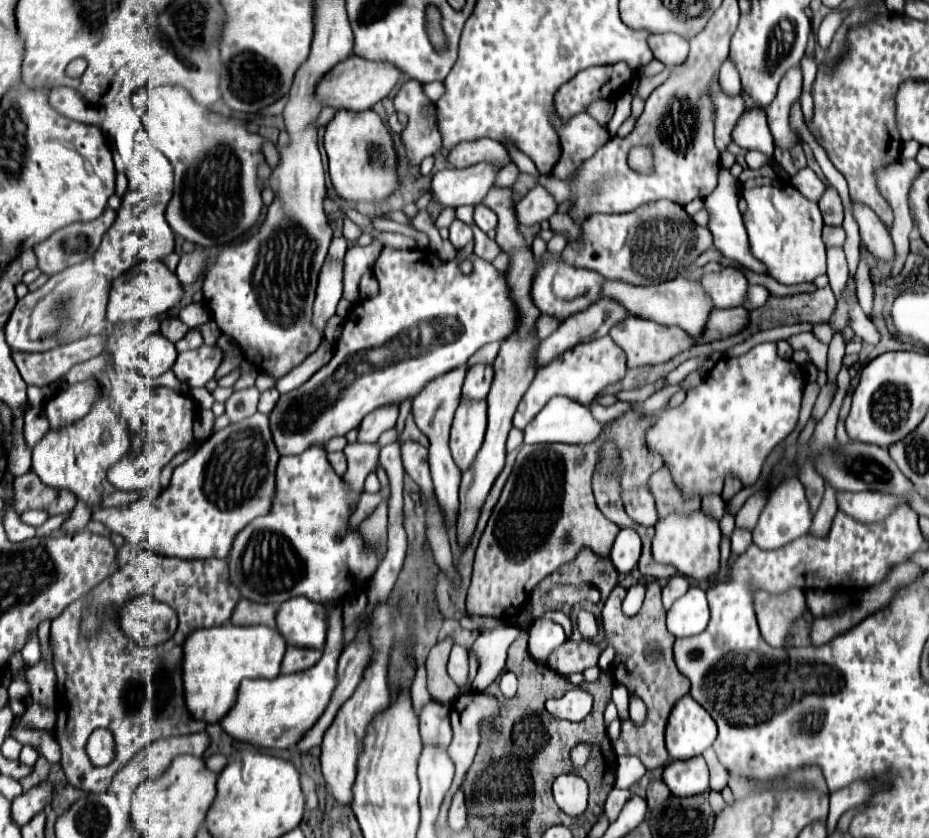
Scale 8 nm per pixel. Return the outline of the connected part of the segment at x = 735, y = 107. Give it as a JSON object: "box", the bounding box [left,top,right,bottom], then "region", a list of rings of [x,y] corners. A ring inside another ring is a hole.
{"box":[714,84,744,152],"region":[[[714,84],[714,104],[718,106],[718,116],[716,116],[716,148],[724,152],[728,144],[732,142],[732,130],[740,116],[744,114],[744,100],[742,96],[728,98],[718,84]]]}

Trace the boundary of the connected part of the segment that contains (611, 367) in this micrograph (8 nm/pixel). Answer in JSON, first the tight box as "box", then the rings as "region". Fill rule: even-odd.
{"box":[514,336,626,430],"region":[[[610,336],[598,338],[594,342],[586,342],[576,346],[574,350],[566,352],[562,358],[550,362],[550,366],[544,366],[536,372],[536,378],[532,380],[528,392],[524,394],[516,414],[514,414],[514,426],[524,430],[524,426],[546,406],[546,402],[554,396],[566,396],[580,404],[590,404],[608,384],[614,384],[622,380],[626,374],[626,356],[622,350],[612,342]]]}

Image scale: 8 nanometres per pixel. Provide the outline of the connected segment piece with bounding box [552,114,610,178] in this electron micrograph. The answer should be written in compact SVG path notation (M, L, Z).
M590 114L574 116L566 126L562 126L562 120L556 116L554 128L558 130L562 144L562 156L552 170L552 174L558 178L568 178L570 170L574 170L578 162L590 158L594 150L598 150L610 140L608 130L600 126Z

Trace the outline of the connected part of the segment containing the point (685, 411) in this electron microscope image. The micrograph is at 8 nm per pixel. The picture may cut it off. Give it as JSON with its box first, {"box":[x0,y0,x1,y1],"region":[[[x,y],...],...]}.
{"box":[648,342,804,496],"region":[[[774,342],[758,344],[744,356],[718,360],[708,378],[696,388],[690,388],[686,400],[678,408],[664,410],[658,422],[648,430],[648,446],[664,456],[664,464],[672,468],[674,480],[688,496],[704,496],[708,492],[720,494],[726,474],[734,474],[744,486],[750,486],[758,480],[760,468],[772,448],[796,428],[804,386],[804,372],[796,362],[780,358]]]}

